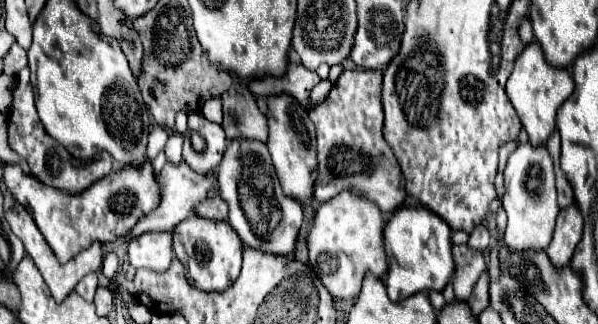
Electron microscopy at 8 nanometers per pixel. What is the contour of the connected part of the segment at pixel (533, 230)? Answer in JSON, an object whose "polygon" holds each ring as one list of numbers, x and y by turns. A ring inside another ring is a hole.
{"polygon":[[519,144,517,150,509,156,507,168,505,168,505,196,503,196,503,208,507,212,507,228,505,228,505,244,509,250,545,250,551,242,555,220,559,214,557,204,557,192,555,192,555,174,553,174,553,162,549,158,549,152,545,146,531,146],[539,168,539,190,531,192,527,188,527,182,531,178,531,170]]}

